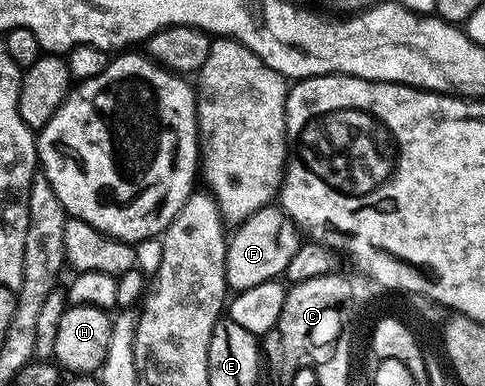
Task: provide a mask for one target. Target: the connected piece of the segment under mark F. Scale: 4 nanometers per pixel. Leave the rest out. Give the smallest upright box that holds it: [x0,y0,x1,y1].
[227,205,301,292]

